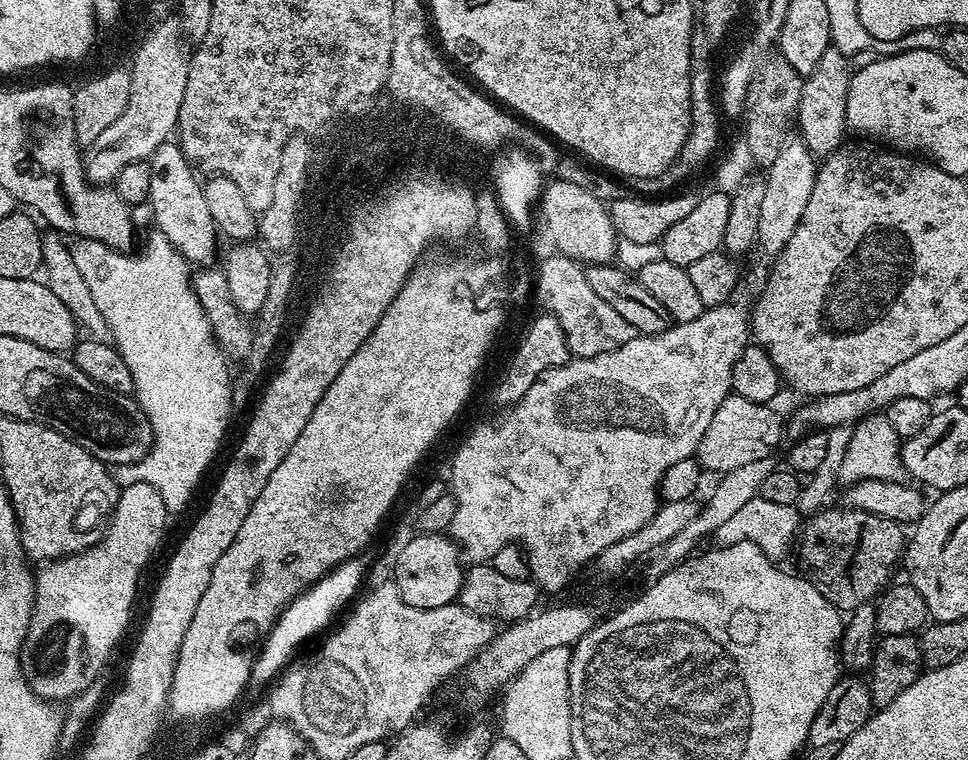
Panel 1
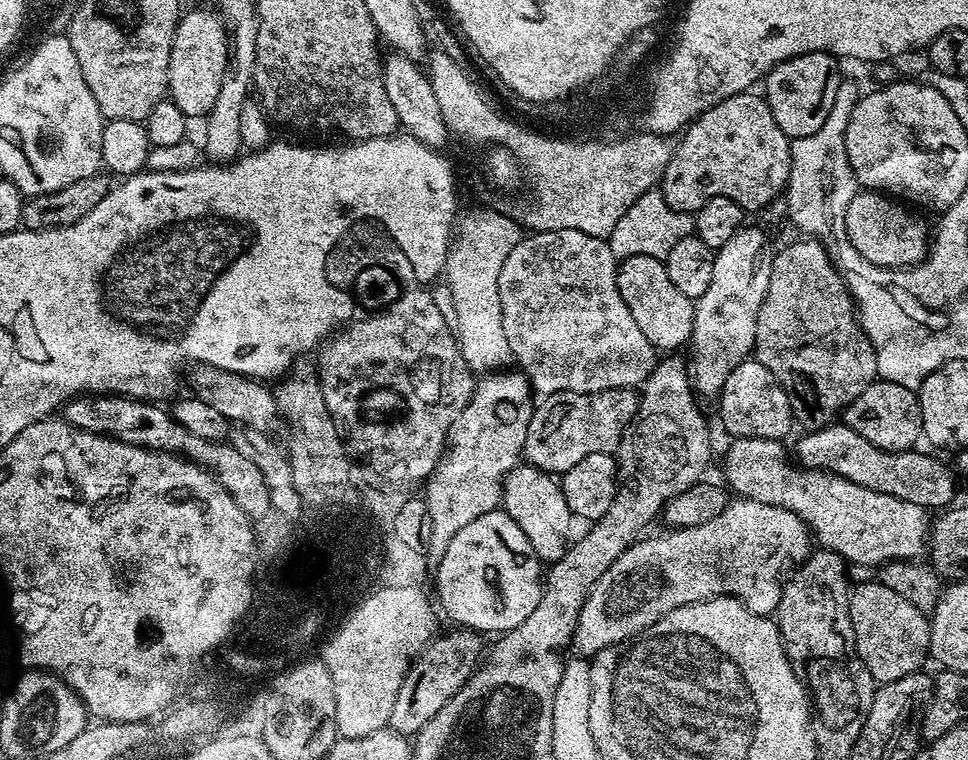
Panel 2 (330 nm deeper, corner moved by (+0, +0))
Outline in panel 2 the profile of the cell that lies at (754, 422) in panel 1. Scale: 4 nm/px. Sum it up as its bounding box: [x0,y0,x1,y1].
[724,438,930,566]

